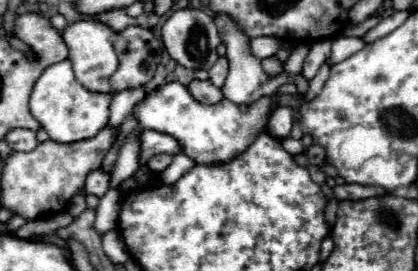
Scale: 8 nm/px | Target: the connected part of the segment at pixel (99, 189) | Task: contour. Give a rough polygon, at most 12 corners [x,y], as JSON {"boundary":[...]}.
{"boundary":[[102,169],[86,177],[84,191],[102,197],[110,187],[110,175]]}

